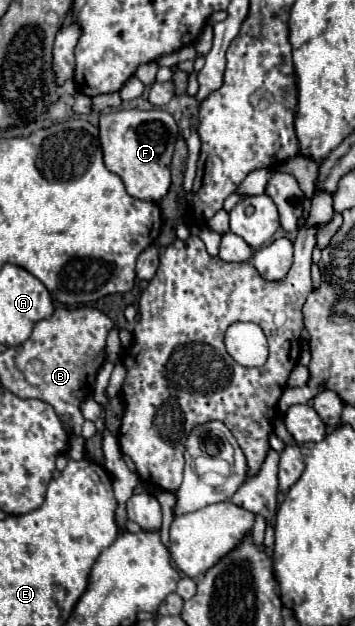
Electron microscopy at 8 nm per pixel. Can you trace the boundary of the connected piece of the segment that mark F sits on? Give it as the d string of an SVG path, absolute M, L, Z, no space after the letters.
M121 109L103 113L99 117L99 141L103 149L105 167L119 175L125 191L141 201L159 203L171 185L171 155L175 147L175 139L179 135L175 119L165 109Z

